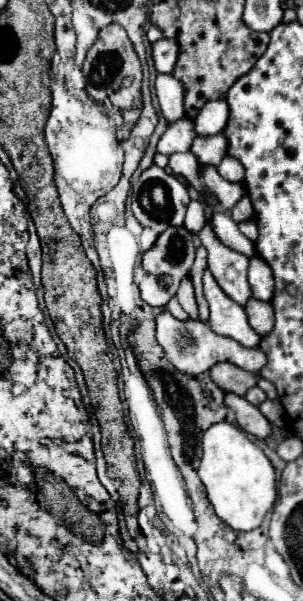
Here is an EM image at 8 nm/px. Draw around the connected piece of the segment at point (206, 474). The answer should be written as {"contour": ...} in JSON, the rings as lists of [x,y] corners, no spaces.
{"contour":[[[213,424],[203,436],[203,458],[197,470],[215,514],[233,530],[243,532],[261,526],[263,516],[273,508],[277,498],[275,470],[263,450],[255,446],[249,436],[253,435],[235,424]]]}

